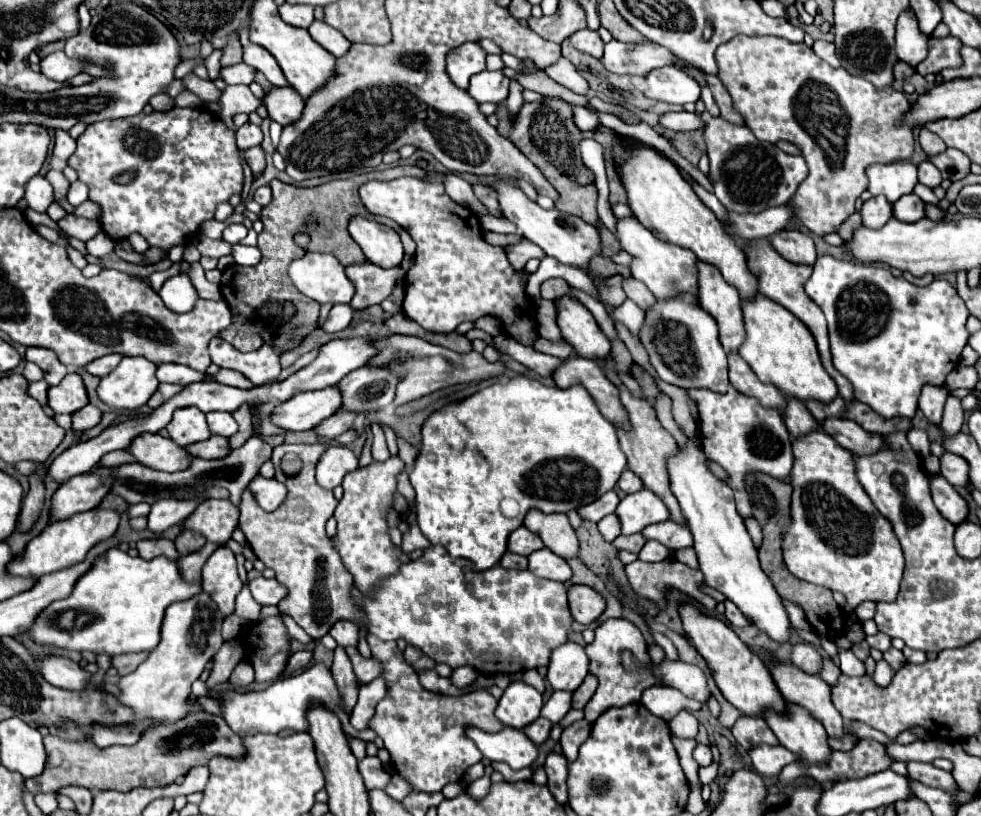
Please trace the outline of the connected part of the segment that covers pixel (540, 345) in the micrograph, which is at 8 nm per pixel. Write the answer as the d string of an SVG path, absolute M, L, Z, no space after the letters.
M538 338L534 342L534 350L544 352L544 354L552 354L552 356L558 356L558 358L564 358L564 360L574 352L572 346L566 340L562 340L562 342L550 342L550 340L544 340L544 338Z

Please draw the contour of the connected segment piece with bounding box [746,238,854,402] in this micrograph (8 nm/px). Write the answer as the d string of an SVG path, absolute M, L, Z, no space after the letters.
M764 238L764 240L752 240L748 250L746 250L746 256L750 258L750 270L758 276L760 280L760 292L764 296L768 296L770 300L778 302L780 306L784 306L786 310L790 310L798 320L802 320L808 330L812 332L816 344L818 344L818 352L820 352L820 358L822 358L822 364L826 368L826 372L834 378L838 390L840 390L840 396L846 400L846 402L852 402L852 384L832 366L832 354L830 354L830 342L828 342L828 330L826 330L826 318L822 314L822 310L804 294L804 284L806 280L810 278L812 274L812 268L808 266L796 266L796 264L790 264L788 260L780 258L780 254L776 254L776 250L772 250L772 244Z

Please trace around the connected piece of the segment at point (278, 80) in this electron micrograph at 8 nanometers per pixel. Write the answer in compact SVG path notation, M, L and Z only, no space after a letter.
M248 26L240 30L240 42L244 46L244 62L248 66L256 68L258 72L262 72L274 86L288 86L288 82L286 82L278 62L274 60L274 56L268 50L264 50L262 46L256 46L254 42L250 42L248 30L250 30Z

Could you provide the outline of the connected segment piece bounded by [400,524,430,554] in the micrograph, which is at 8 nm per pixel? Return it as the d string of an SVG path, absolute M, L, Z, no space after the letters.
M412 524L410 526L410 530L402 536L402 552L404 554L412 554L414 550L418 550L418 548L428 548L430 546L430 542L424 538L424 534L420 532L420 528L418 528L418 524Z

